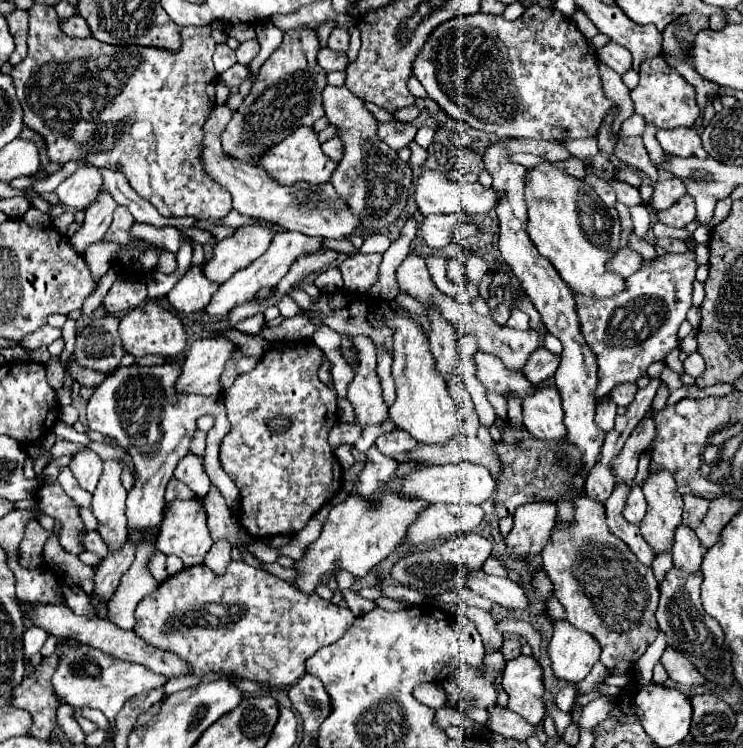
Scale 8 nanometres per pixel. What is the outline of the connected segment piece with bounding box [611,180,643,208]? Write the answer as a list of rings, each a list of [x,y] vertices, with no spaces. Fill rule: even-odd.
[[[613,180],[611,186],[613,186],[615,192],[617,192],[617,200],[623,202],[623,204],[627,204],[629,208],[643,204],[643,200],[641,200],[641,196],[639,196],[639,190],[637,190],[635,186],[631,186],[631,184],[627,184],[627,182],[617,182],[617,180]]]

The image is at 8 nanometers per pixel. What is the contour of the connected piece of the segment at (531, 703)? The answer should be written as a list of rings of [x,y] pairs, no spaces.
[[[519,656],[507,662],[503,690],[509,694],[509,710],[537,726],[545,718],[543,668],[533,656]]]

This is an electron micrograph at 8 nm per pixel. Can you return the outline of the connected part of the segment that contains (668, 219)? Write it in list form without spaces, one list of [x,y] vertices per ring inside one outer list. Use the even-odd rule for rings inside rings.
[[[689,195],[677,200],[671,208],[659,212],[659,220],[667,226],[673,226],[673,228],[685,228],[695,218],[697,218],[695,216],[695,200],[691,200]]]

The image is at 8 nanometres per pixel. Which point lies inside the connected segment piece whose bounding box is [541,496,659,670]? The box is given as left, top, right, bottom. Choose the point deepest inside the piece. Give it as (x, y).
(606, 592)

